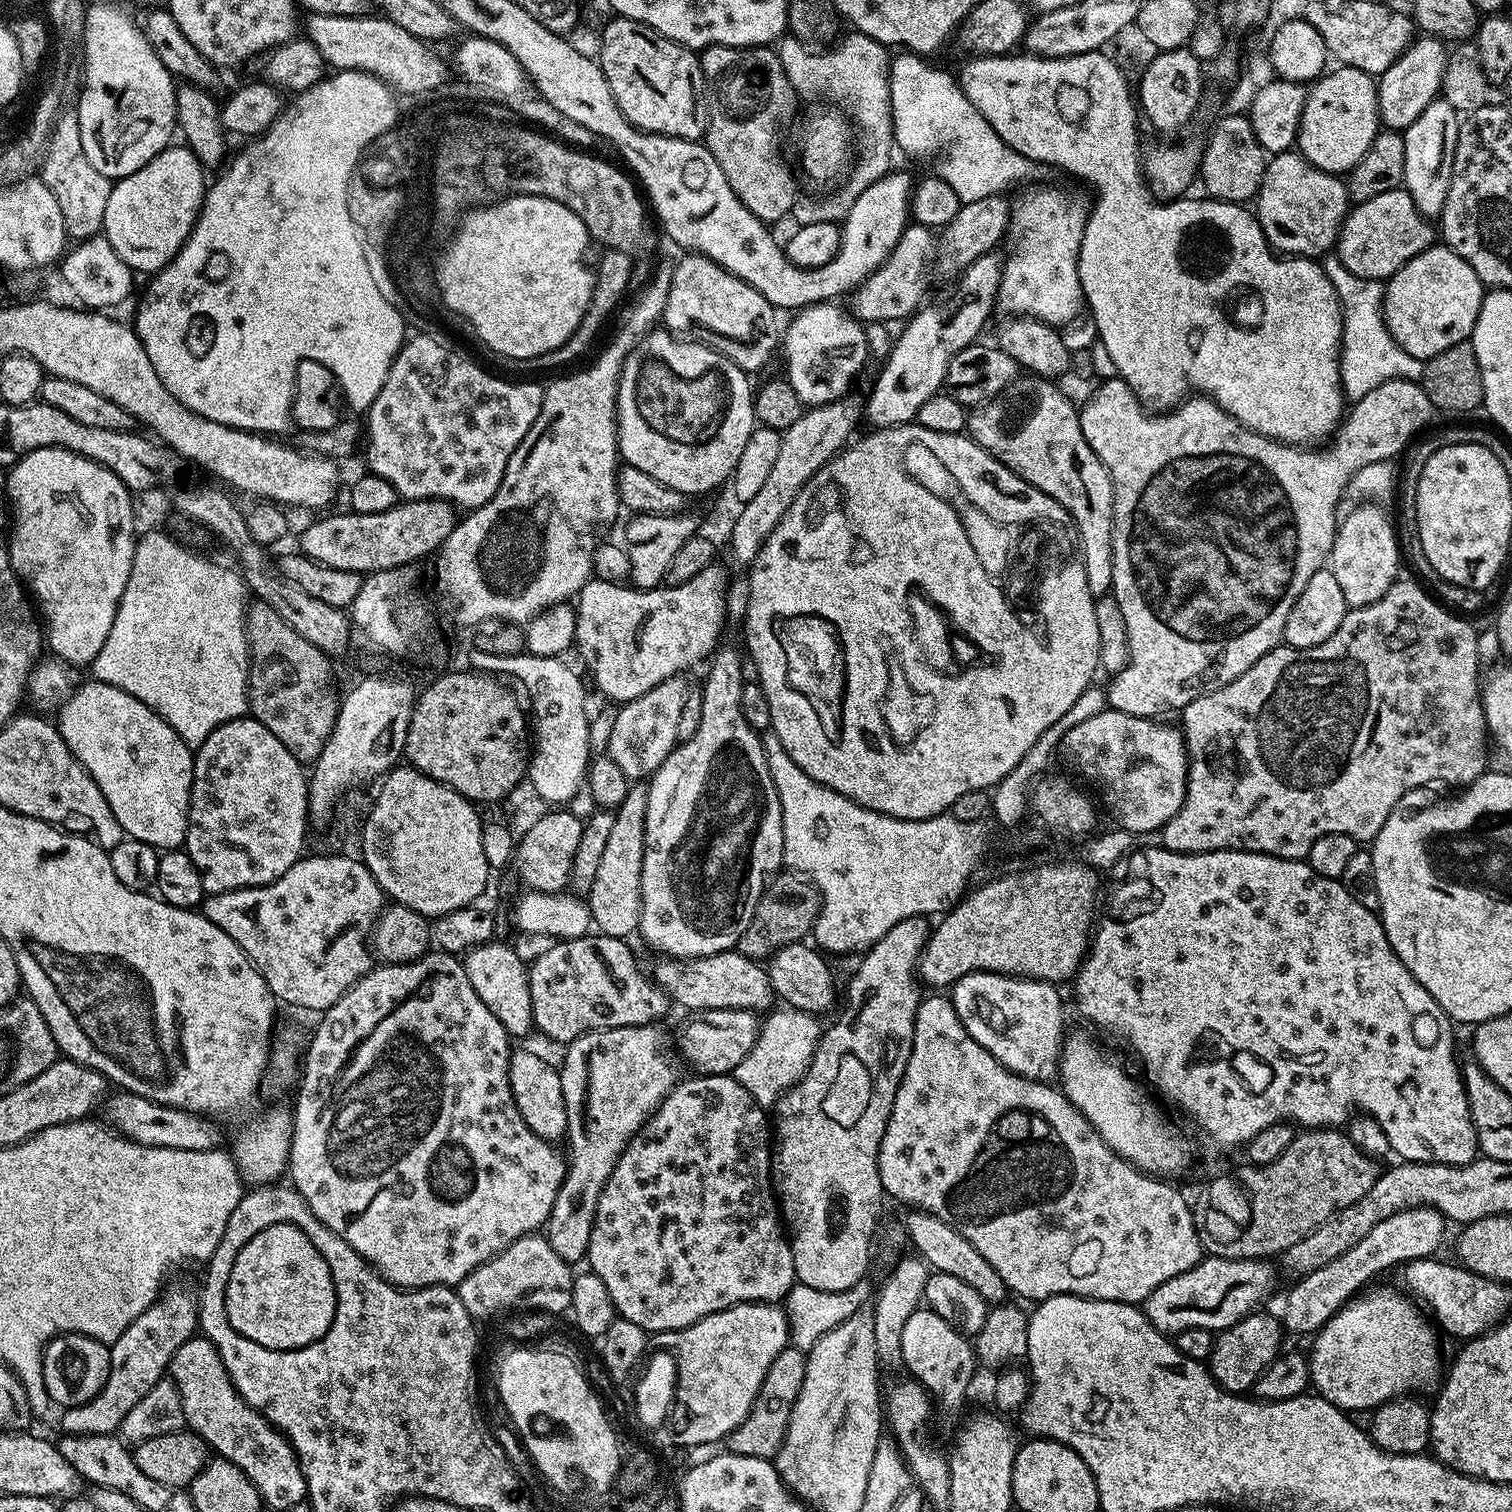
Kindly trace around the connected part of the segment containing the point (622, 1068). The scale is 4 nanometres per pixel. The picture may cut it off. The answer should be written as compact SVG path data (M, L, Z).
M655 1023L625 1028L597 1028L573 1040L563 1049L563 1052L564 1064L561 1063L559 1069L562 1098L566 1102L568 1123L566 1145L568 1144L567 1151L570 1155L566 1160L567 1171L564 1173L564 1181L548 1215L546 1235L550 1246L554 1246L554 1254L558 1254L558 1258L565 1260L569 1266L576 1266L579 1260L581 1263L587 1257L590 1234L594 1230L598 1198L614 1166L619 1162L620 1156L632 1141L636 1131L652 1117L659 1104L672 1093L682 1073L680 1073L681 1065L678 1063L677 1053L670 1043L670 1036L667 1036Z

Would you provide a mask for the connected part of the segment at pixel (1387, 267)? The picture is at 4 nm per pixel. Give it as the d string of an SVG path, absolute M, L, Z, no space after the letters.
M1402 186L1378 194L1366 202L1356 204L1344 218L1340 237L1336 239L1334 254L1358 278L1370 278L1381 282L1402 270L1410 258L1422 254L1437 243L1438 232L1433 221L1423 216L1414 206L1414 198Z

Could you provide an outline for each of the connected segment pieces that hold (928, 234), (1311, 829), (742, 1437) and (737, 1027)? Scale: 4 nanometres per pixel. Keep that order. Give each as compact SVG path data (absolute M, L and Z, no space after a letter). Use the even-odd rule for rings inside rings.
M909 223L902 238L898 238L898 246L886 258L886 262L866 282L862 282L850 294L850 312L865 325L884 324L887 320L909 319L925 303L924 291L928 288L928 267L933 267L934 257L938 252L938 240L933 229L924 224Z
M1397 579L1395 584L1378 598L1378 602L1370 602L1361 608L1353 608L1342 618L1342 626L1326 638L1318 646L1309 648L1289 648L1287 646L1277 646L1271 648L1250 670L1246 670L1234 682L1222 686L1213 692L1202 694L1194 698L1182 709L1183 732L1200 732L1204 730L1202 726L1214 726L1210 730L1218 730L1218 726L1230 726L1236 728L1240 722L1240 728L1244 730L1256 730L1260 726L1260 736L1262 732L1268 734L1268 742L1276 742L1276 758L1280 758L1280 776L1282 776L1282 786L1280 790L1274 790L1274 808L1256 808L1252 816L1248 816L1242 822L1210 822L1206 816L1194 816L1192 810L1182 811L1180 808L1162 829L1163 847L1169 848L1171 852L1257 852L1267 856L1277 856L1283 860L1304 860L1310 854L1310 846L1318 842L1326 834L1346 834L1354 838L1357 842L1371 842L1376 839L1378 830L1390 818L1390 814L1396 808L1401 807L1403 796L1411 794L1415 788L1424 788L1427 784L1432 784L1435 780L1449 780L1456 786L1467 786L1472 784L1483 774L1489 771L1488 764L1488 744L1490 748L1490 737L1488 735L1488 723L1484 717L1484 706L1482 703L1482 688L1476 684L1476 675L1480 672L1480 648L1476 645L1476 632L1467 624L1463 615L1449 610L1439 599L1433 598L1415 579Z
M786 1347L778 1358L770 1364L766 1378L760 1387L758 1398L750 1410L750 1414L733 1432L726 1437L727 1451L742 1454L746 1458L762 1458L772 1460L784 1444L786 1430L790 1422L790 1414L794 1410L794 1402L802 1390L802 1382L806 1378L806 1362L808 1357L801 1348Z
M710 1010L696 1019L700 1020L686 1021L681 1026L680 1033L674 1036L674 1044L683 1063L688 1063L690 1067L696 1068L692 1070L706 1076L735 1073L738 1062L750 1054L758 1038L761 1017L746 1010Z

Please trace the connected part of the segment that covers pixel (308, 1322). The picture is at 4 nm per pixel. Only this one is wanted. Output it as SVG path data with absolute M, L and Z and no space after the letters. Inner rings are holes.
M293 1224L266 1226L266 1230L258 1230L242 1246L227 1279L224 1301L231 1328L247 1340L275 1352L318 1342L330 1330L336 1313L330 1266L314 1250L314 1242Z

